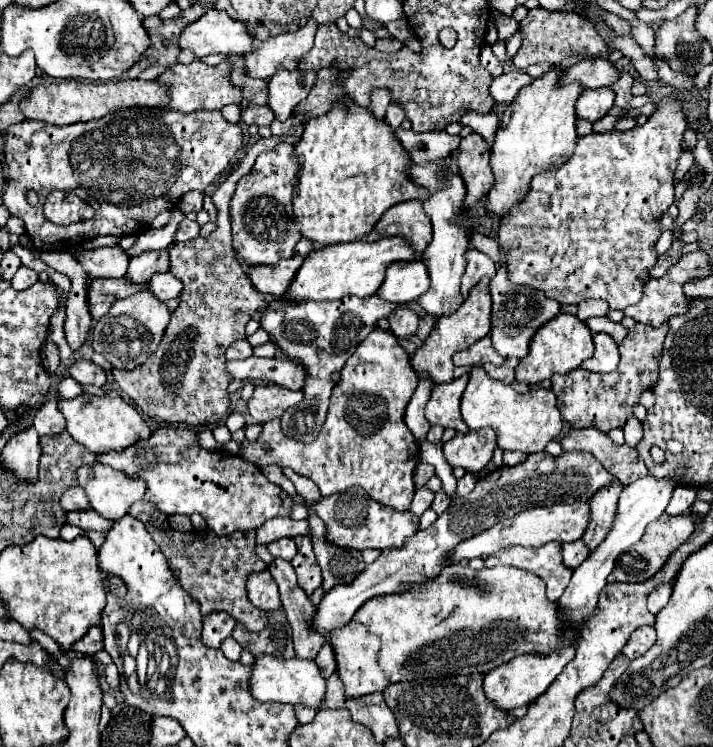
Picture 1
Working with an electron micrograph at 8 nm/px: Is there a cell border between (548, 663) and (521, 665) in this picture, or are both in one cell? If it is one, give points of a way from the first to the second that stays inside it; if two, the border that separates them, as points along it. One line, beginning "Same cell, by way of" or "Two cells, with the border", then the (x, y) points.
Same cell, by way of (534, 672)

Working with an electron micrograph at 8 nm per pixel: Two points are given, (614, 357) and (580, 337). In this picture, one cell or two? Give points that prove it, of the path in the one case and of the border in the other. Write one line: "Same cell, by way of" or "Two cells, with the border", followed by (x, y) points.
Two cells, with the border (581, 369), (581, 365), (586, 360), (588, 360), (588, 358), (591, 358), (592, 354), (594, 353), (595, 346), (593, 343), (593, 335)

